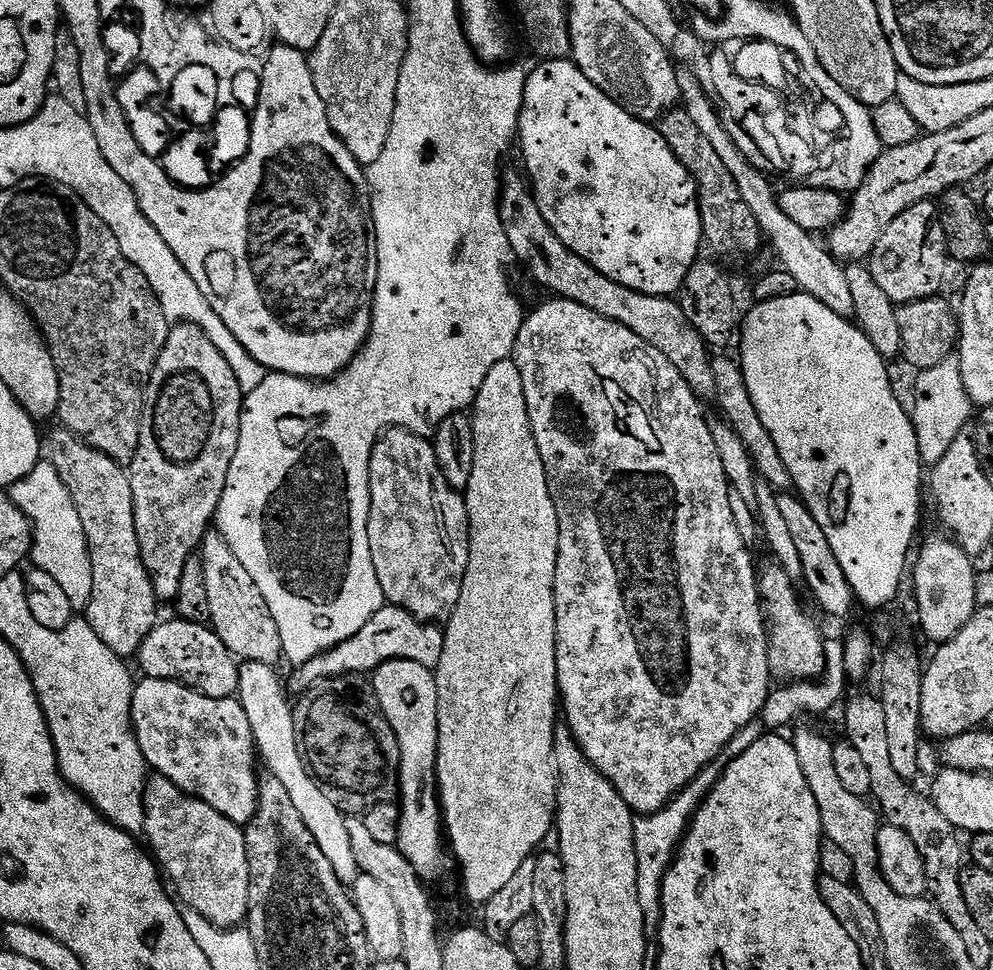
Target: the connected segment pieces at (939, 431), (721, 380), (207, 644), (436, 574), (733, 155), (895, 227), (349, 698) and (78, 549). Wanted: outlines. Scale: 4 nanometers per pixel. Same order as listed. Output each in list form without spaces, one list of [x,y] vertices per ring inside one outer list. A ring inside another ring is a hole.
[[[949,358],[938,362],[938,366],[923,369],[917,376],[920,377],[917,378],[916,389],[912,392],[910,415],[912,425],[916,428],[921,461],[925,465],[933,466],[946,454],[959,431],[970,424],[974,405],[962,382],[959,359]]]
[[[728,354],[717,355],[712,361],[714,381],[717,382],[715,401],[720,402],[719,411],[723,419],[732,425],[738,438],[742,438],[753,464],[756,465],[759,479],[765,480],[771,488],[777,490],[791,489],[790,470],[786,470],[786,462],[782,462],[782,454],[778,454],[778,446],[774,446],[774,438],[770,438],[770,430],[766,430],[762,418],[758,418],[758,410],[754,410],[754,398],[750,398],[750,390],[746,390],[744,372],[733,357],[731,360],[724,355]]]
[[[179,618],[157,623],[142,642],[138,653],[140,668],[149,680],[179,680],[206,698],[233,699],[240,690],[240,664],[208,624],[195,624]]]
[[[388,428],[376,439],[374,450],[370,454],[370,558],[374,558],[374,570],[378,574],[378,582],[382,586],[385,601],[391,607],[401,608],[414,618],[425,622],[446,622],[454,614],[454,606],[458,606],[458,594],[462,594],[462,578],[466,574],[468,561],[468,507],[464,505],[463,495],[446,482],[442,474],[442,466],[438,466],[436,450],[431,439],[414,434],[405,428]]]
[[[687,70],[677,71],[678,86],[680,87],[680,98],[682,107],[686,114],[690,114],[690,119],[694,121],[694,126],[698,126],[698,131],[702,133],[714,145],[714,151],[718,158],[722,158],[726,170],[730,170],[734,182],[738,182],[738,190],[742,194],[742,199],[746,206],[750,206],[750,211],[754,213],[754,218],[758,218],[760,230],[765,241],[772,243],[774,251],[780,255],[779,262],[782,268],[788,271],[797,279],[799,291],[807,292],[808,295],[818,298],[834,314],[842,318],[852,320],[856,315],[854,308],[854,297],[850,290],[850,285],[846,283],[845,265],[837,260],[823,243],[820,244],[815,235],[795,222],[790,222],[790,217],[783,212],[778,199],[777,189],[772,189],[772,184],[744,157],[742,149],[736,145],[734,137],[728,133],[726,120],[718,111],[713,99],[708,96],[706,90],[701,86],[698,78]]]
[[[923,200],[898,214],[898,218],[886,226],[886,234],[878,238],[878,246],[874,246],[866,263],[870,274],[874,274],[874,282],[878,282],[878,287],[886,293],[886,298],[890,298],[897,306],[937,295],[948,276],[948,264],[950,265],[946,230],[942,226],[939,207],[932,200]]]
[[[357,674],[355,676],[336,676],[332,680],[323,680],[321,684],[316,684],[299,697],[300,701],[295,701],[292,713],[294,714],[294,734],[298,738],[298,750],[302,754],[302,762],[306,770],[320,784],[320,789],[338,806],[345,814],[363,814],[370,806],[381,804],[382,802],[393,802],[397,799],[400,790],[400,751],[398,750],[398,738],[386,722],[386,714],[382,714],[382,706],[378,702],[378,694],[372,688],[372,681],[367,675]]]
[[[41,462],[12,487],[7,489],[8,497],[26,514],[32,523],[32,550],[30,560],[35,567],[44,568],[58,581],[58,586],[70,598],[74,610],[87,609],[94,590],[94,574],[90,570],[90,554],[86,550],[82,518],[78,518],[78,506],[66,490],[66,482],[58,475],[58,470],[50,462]]]

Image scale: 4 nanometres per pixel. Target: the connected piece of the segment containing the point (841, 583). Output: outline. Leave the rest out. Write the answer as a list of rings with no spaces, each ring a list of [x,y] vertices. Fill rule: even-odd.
[[[778,495],[778,507],[782,509],[782,515],[784,515],[794,541],[794,547],[798,549],[798,555],[802,557],[803,577],[805,582],[810,584],[817,604],[822,611],[829,612],[832,616],[850,615],[852,604],[854,605],[852,587],[846,574],[842,574],[842,566],[838,563],[838,557],[834,555],[834,549],[826,539],[826,534],[822,534],[822,526],[818,526],[818,522],[814,522],[814,514],[810,514],[810,510],[804,505],[804,501],[800,499],[799,495]]]

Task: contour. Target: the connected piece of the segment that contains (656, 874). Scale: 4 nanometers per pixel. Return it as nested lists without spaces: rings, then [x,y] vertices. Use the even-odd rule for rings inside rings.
[[[723,759],[711,760],[666,807],[649,816],[640,816],[636,820],[634,850],[638,854],[638,898],[644,911],[644,923],[649,933],[656,934],[660,930],[660,919],[662,918],[660,895],[664,876],[675,860],[676,851],[679,850],[680,843],[684,841],[684,836],[688,833],[688,826],[692,823],[697,810],[700,809],[701,802],[708,797],[710,790],[718,782],[718,778],[724,775],[724,765]]]

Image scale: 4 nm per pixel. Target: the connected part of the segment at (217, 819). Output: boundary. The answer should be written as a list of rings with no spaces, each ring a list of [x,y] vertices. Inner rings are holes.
[[[153,775],[144,785],[142,836],[146,844],[148,839],[147,847],[170,884],[172,879],[175,895],[185,905],[188,903],[191,911],[202,914],[202,918],[219,928],[234,928],[247,921],[250,862],[241,825],[218,814],[199,796],[189,796],[166,777]]]

